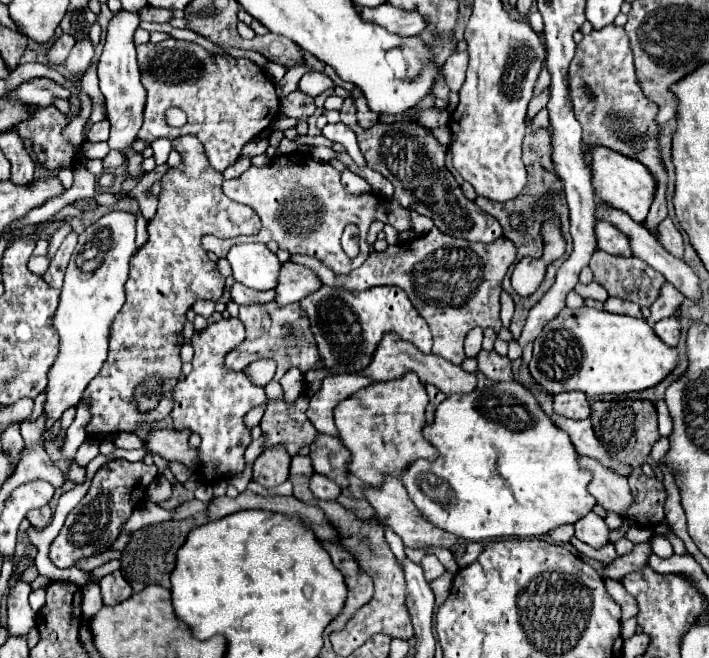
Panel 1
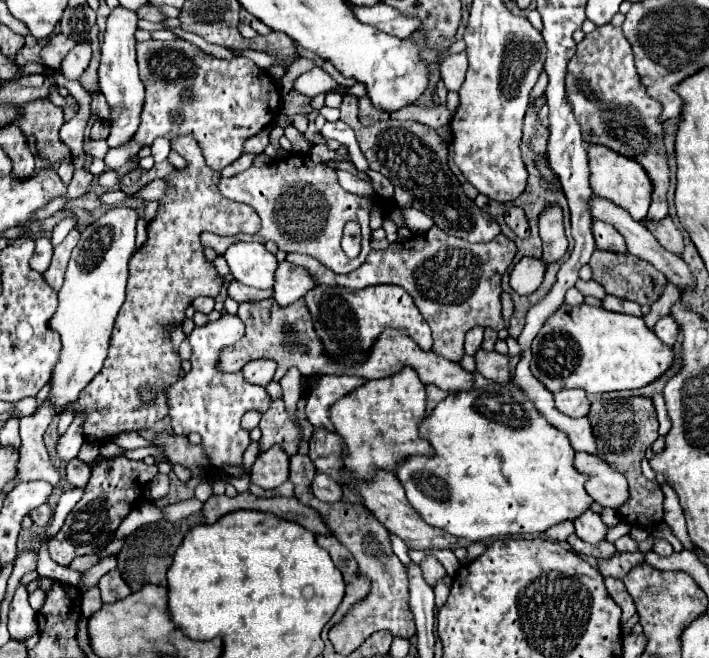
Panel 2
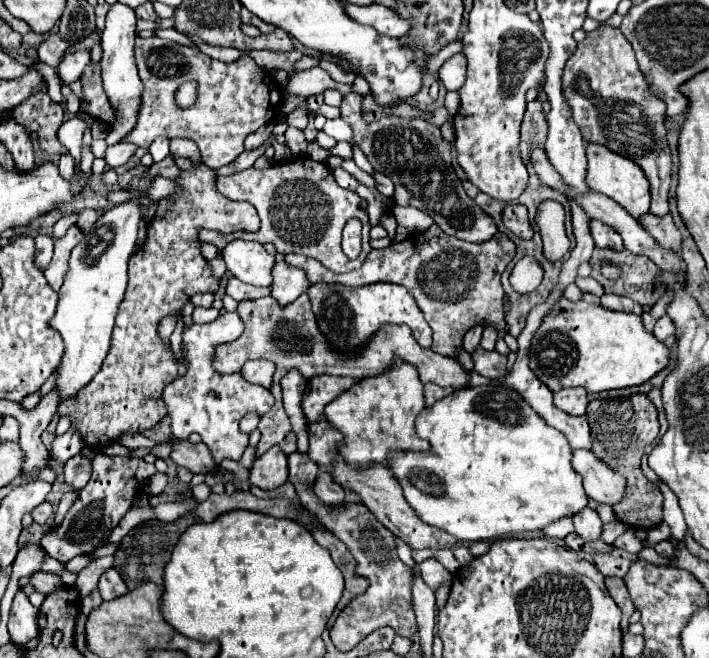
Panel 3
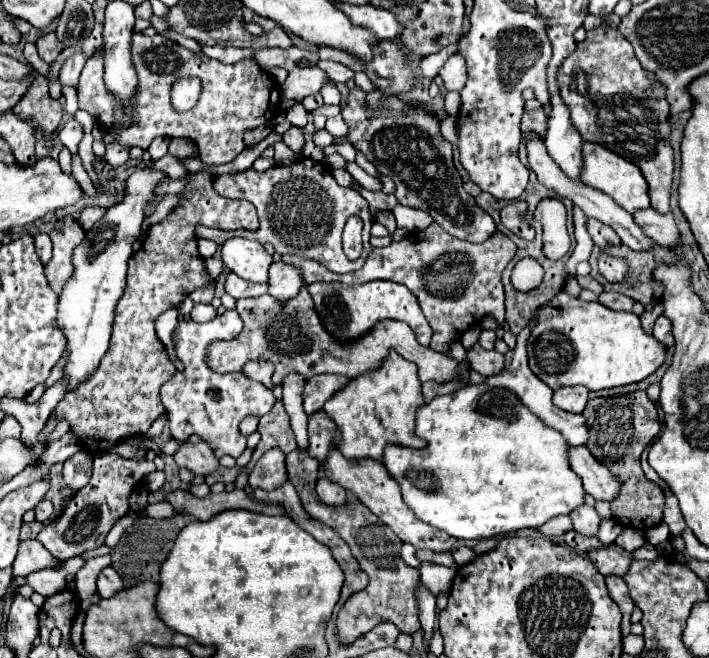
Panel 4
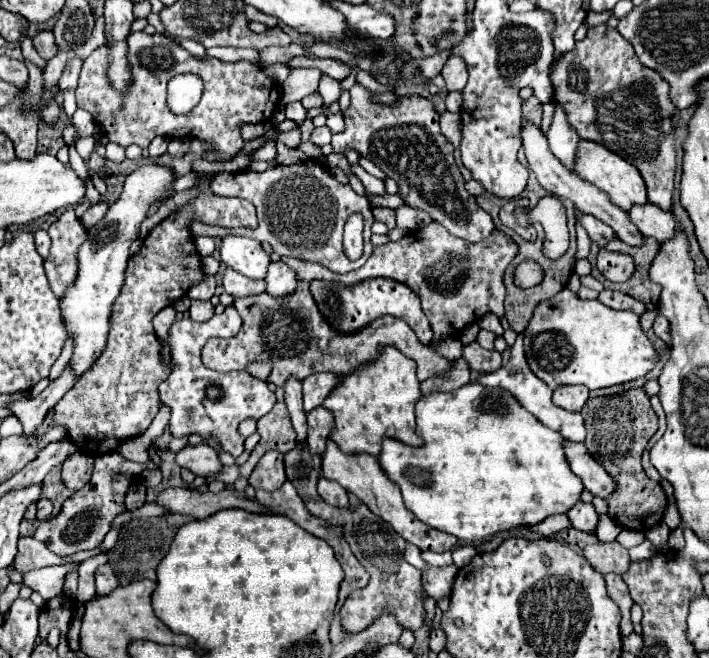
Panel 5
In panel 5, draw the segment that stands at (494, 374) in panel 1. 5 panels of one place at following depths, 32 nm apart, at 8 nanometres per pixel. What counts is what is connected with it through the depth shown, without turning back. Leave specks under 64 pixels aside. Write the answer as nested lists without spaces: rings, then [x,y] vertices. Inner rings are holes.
[[[472,342],[462,348],[462,358],[468,362],[470,370],[476,372],[494,372],[502,364],[502,356],[496,350],[484,350],[480,344]]]

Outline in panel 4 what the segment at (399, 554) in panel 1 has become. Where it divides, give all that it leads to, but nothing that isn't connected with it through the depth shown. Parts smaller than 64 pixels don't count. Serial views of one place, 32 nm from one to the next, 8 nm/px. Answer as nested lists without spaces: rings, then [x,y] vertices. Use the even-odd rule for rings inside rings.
[[[404,543],[404,546],[400,550],[400,557],[406,564],[410,564],[414,568],[420,568],[422,566],[422,562],[416,556],[416,548],[412,544]]]

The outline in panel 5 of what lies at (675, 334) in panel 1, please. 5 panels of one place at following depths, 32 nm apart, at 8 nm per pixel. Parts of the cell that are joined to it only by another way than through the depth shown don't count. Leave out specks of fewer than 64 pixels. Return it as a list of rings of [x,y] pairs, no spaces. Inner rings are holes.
[[[656,316],[654,320],[654,332],[660,336],[666,344],[670,344],[670,332],[668,332],[668,320],[664,316]]]

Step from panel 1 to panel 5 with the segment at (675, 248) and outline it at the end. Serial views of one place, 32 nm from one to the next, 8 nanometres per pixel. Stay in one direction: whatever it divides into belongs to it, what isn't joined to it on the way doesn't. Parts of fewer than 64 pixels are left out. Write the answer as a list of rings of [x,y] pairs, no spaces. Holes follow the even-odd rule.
[[[652,202],[632,206],[628,210],[628,216],[632,222],[636,222],[636,228],[640,228],[644,236],[652,236],[658,242],[672,238],[676,228],[672,212],[664,212],[662,208],[656,208],[656,204]]]

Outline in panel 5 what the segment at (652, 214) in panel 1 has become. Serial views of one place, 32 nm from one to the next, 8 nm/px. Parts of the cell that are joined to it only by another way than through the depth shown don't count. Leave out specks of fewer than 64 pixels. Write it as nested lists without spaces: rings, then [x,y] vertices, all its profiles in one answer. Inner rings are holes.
[[[608,24],[590,28],[586,38],[576,42],[572,52],[564,52],[564,56],[552,64],[550,80],[554,84],[554,98],[564,108],[568,124],[578,136],[604,144],[636,166],[646,182],[648,200],[662,210],[670,210],[676,174],[672,126],[676,108],[672,100],[668,100],[668,82],[650,68],[644,68],[632,44]]]

